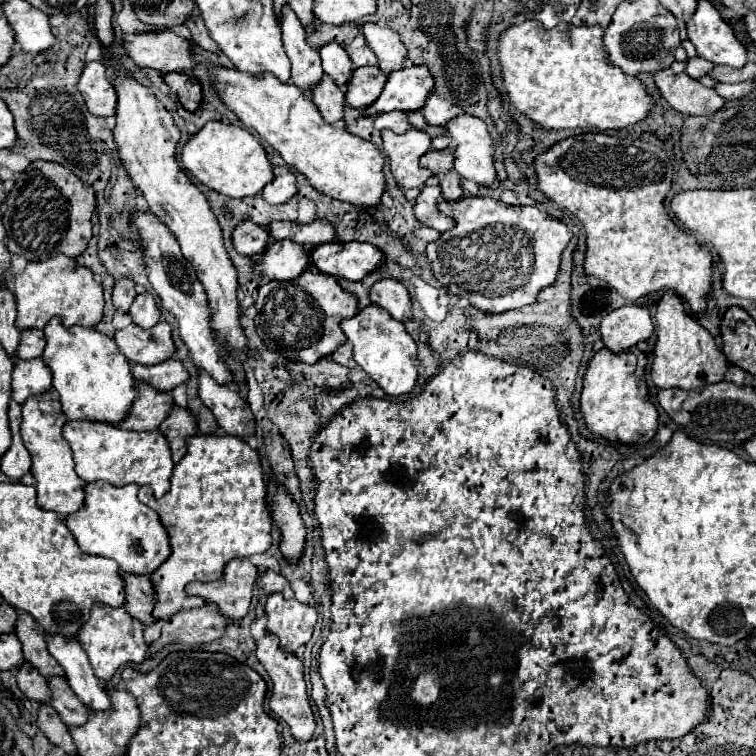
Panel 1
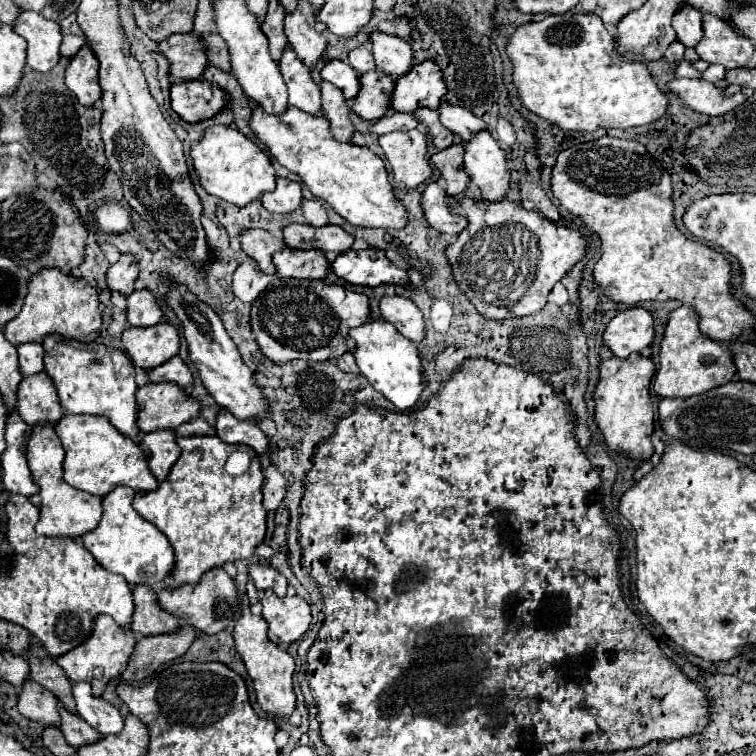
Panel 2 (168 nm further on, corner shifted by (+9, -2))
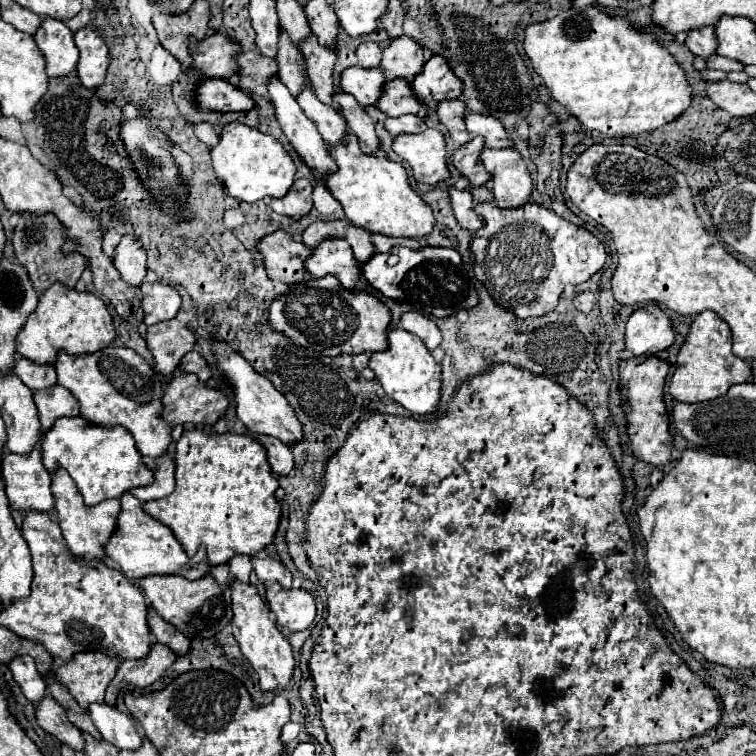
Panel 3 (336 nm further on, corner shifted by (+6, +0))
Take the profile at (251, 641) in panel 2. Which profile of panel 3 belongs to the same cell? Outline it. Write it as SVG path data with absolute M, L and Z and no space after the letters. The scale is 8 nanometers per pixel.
M233 581L233 583L229 583L229 587L231 587L231 603L233 603L233 621L231 621L233 637L237 639L243 655L249 659L249 663L257 671L259 681L261 681L261 689L277 689L281 685L287 685L293 675L295 659L293 659L293 651L291 651L289 641L277 629L273 613L261 601L257 587L253 587L251 583Z

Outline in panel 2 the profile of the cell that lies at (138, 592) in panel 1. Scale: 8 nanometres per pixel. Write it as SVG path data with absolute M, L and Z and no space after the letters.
M136 585L134 591L134 615L130 629L140 635L160 635L160 633L172 633L180 625L180 619L172 613L164 611L158 601L156 593L146 585Z

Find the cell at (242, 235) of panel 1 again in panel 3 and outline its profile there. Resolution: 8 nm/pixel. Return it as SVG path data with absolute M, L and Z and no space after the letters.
M275 231L273 235L261 239L257 249L265 259L267 275L273 281L287 285L309 281L309 273L305 271L303 263L309 259L311 249L301 241L295 241L289 233Z

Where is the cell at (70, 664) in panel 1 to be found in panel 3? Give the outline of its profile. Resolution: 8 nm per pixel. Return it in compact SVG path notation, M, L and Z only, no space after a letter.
M93 703L89 707L89 717L93 719L97 731L103 735L103 739L117 749L127 749L127 751L137 751L141 747L143 737L135 729L135 721L131 715L121 713L117 707L109 705L99 705Z

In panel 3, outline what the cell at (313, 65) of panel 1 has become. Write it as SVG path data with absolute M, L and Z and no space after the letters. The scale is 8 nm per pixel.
M309 87L301 91L301 95L297 97L297 103L301 105L303 113L317 125L317 131L321 133L327 145L337 145L343 141L343 137L347 135L347 123L339 115L339 111L321 103Z

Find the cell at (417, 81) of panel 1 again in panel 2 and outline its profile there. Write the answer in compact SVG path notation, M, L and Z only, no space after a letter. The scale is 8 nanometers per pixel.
M422 61L396 79L390 95L390 109L398 113L412 113L418 107L438 109L444 93L446 85L440 67L434 61Z

